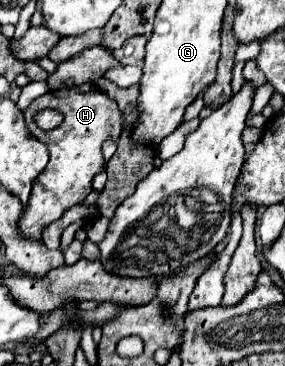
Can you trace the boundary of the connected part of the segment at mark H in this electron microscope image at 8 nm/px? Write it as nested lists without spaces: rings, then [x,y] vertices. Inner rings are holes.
[[[81,84],[81,86],[71,86],[55,92],[47,92],[39,98],[35,98],[27,108],[25,108],[25,122],[27,130],[41,142],[47,144],[51,160],[41,172],[35,182],[33,190],[29,196],[29,204],[25,206],[21,218],[19,218],[19,234],[21,238],[31,238],[31,240],[41,240],[41,232],[47,224],[59,220],[71,206],[81,204],[85,196],[91,192],[91,180],[95,174],[103,170],[103,154],[101,154],[101,144],[105,140],[119,140],[119,134],[123,130],[123,114],[117,108],[117,102],[105,96],[95,84]],[[45,108],[55,108],[59,110],[65,120],[59,128],[43,132],[37,128],[33,116],[39,110]]]

